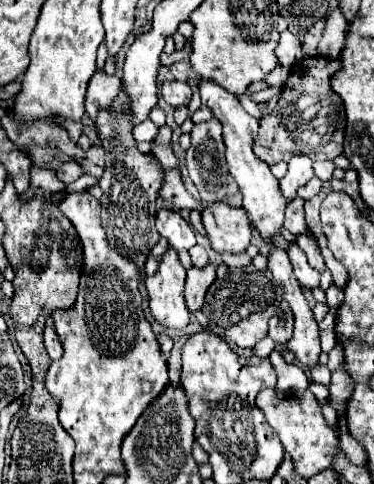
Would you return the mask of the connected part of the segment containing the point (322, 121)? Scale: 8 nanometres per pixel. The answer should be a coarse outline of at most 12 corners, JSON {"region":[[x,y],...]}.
{"region":[[305,57],[263,115],[267,165],[343,153],[339,59]]}

